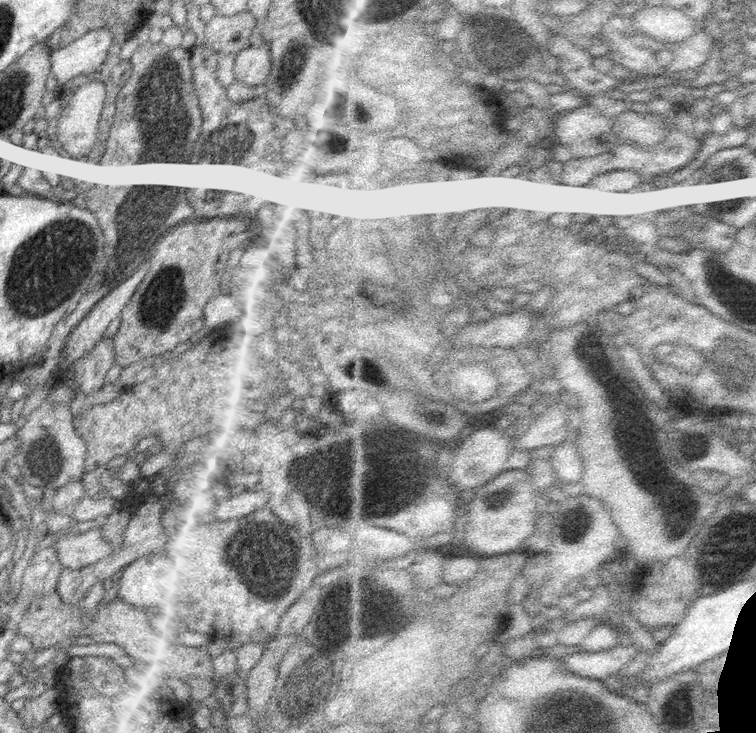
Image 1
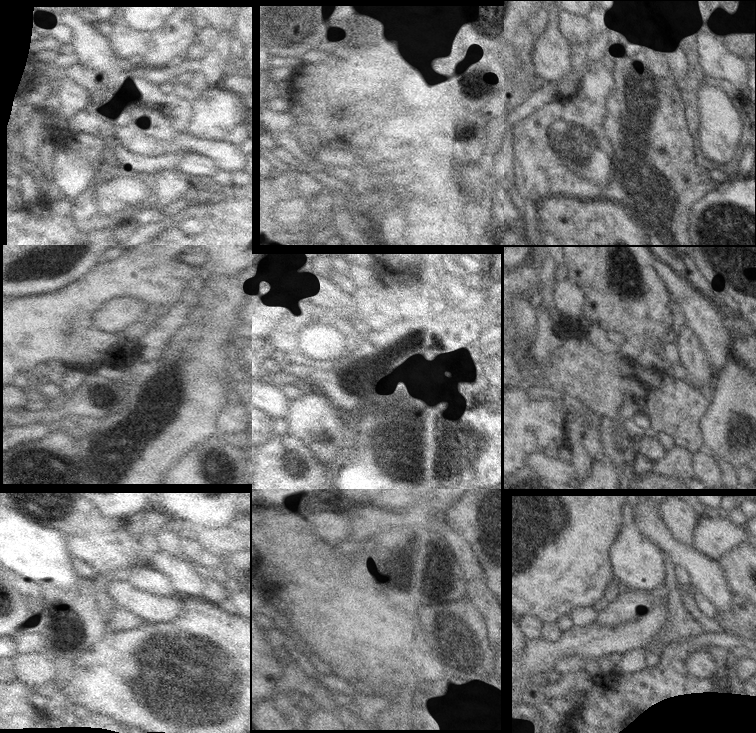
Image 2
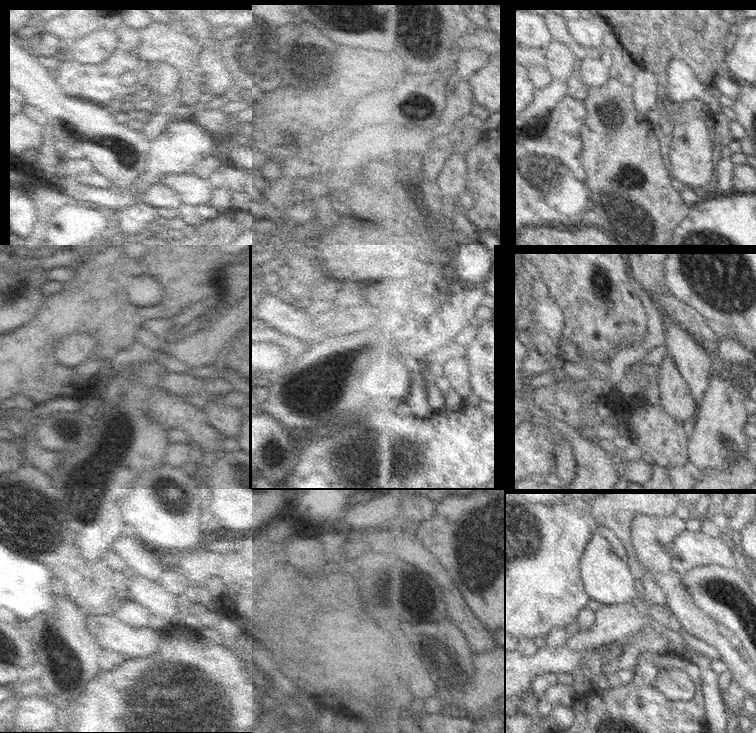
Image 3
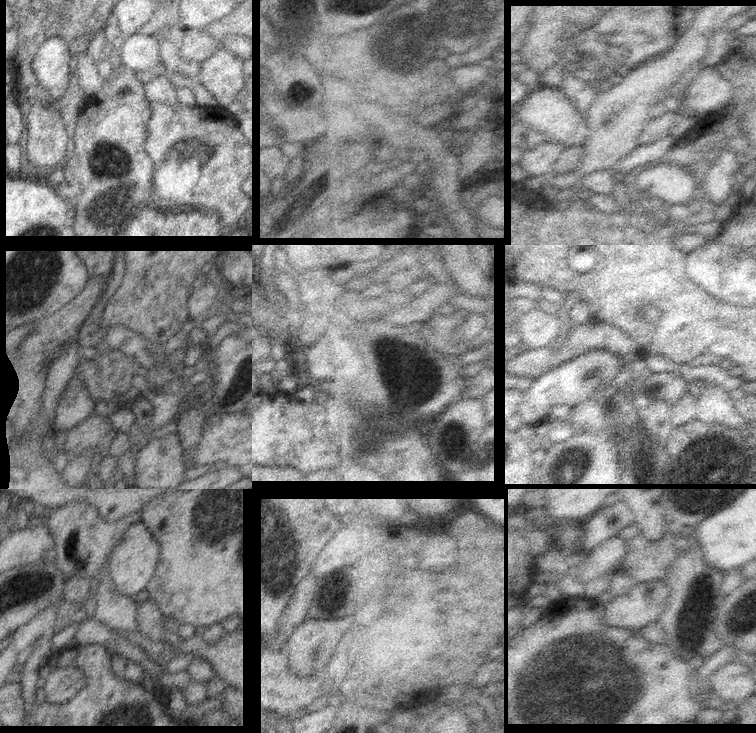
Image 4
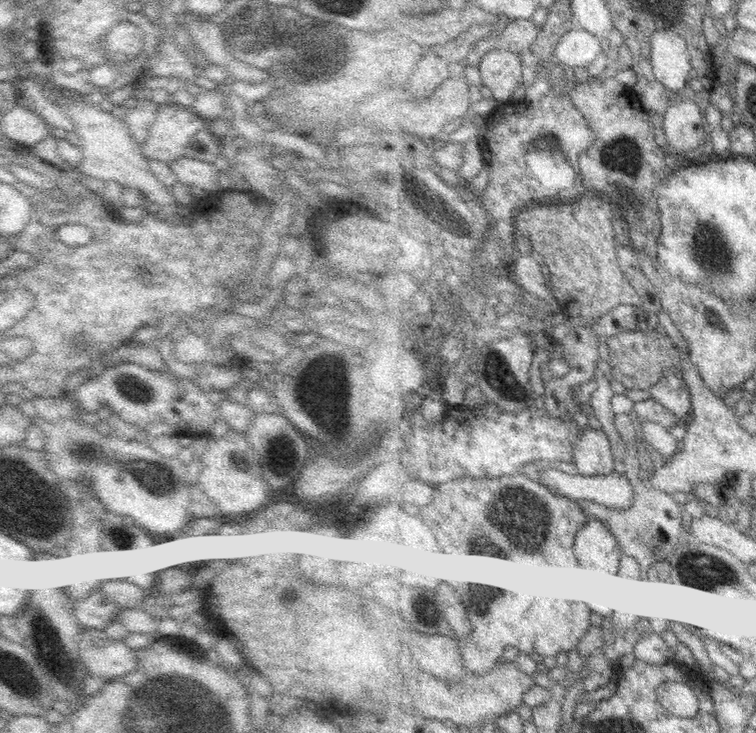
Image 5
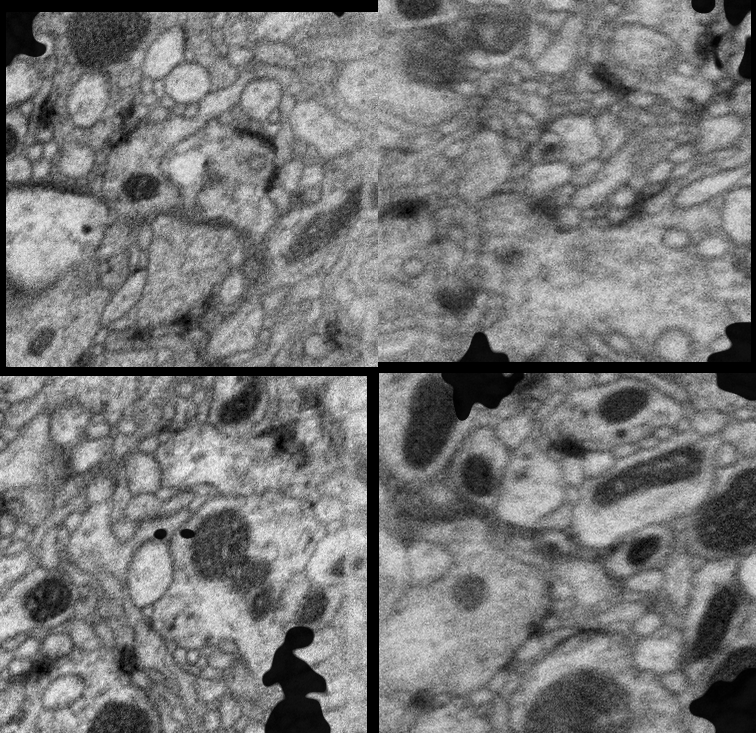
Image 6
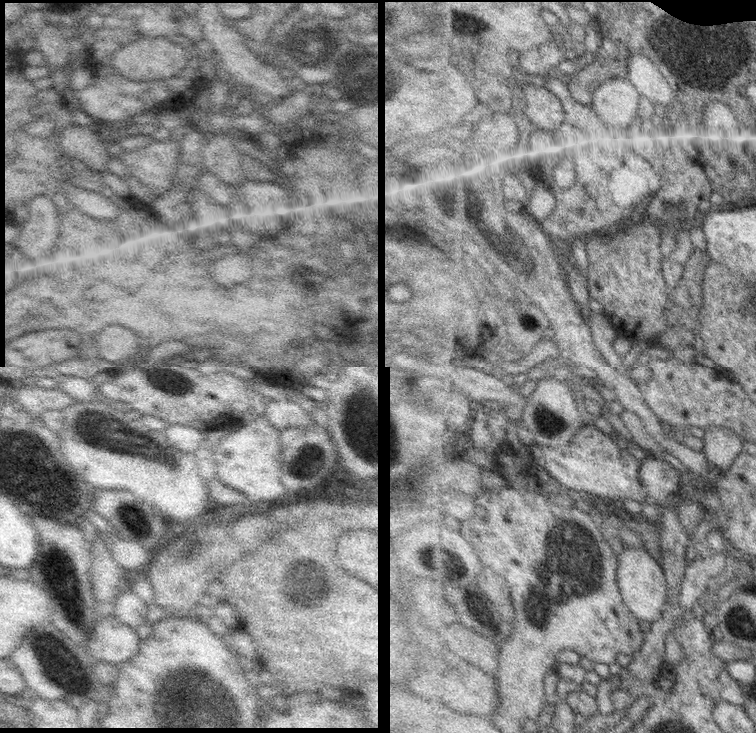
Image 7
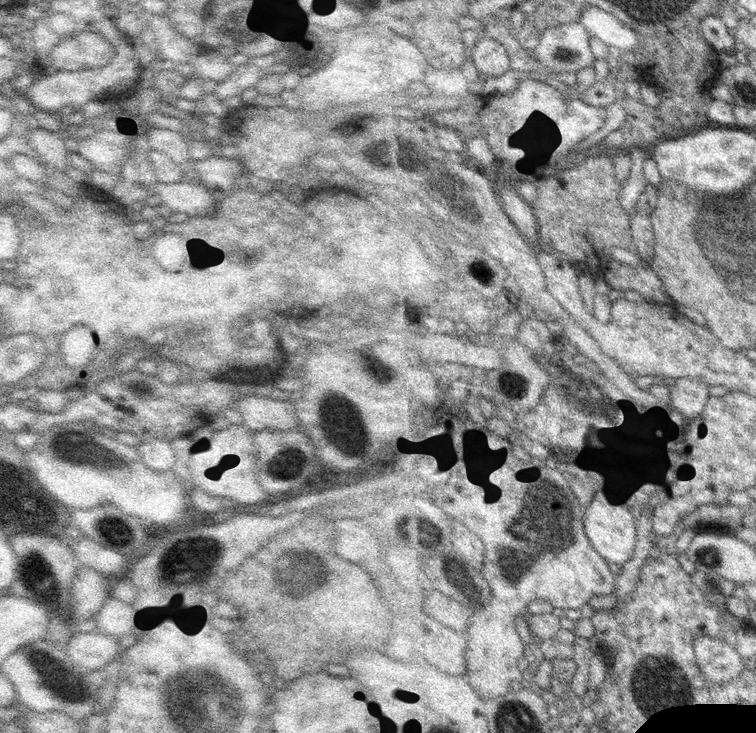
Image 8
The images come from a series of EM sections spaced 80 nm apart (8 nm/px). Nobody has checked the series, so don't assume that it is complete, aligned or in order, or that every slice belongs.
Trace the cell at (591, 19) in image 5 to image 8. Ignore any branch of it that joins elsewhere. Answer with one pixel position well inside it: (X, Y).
(605, 26)

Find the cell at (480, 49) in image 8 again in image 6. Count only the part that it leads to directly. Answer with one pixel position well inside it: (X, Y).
(259, 98)

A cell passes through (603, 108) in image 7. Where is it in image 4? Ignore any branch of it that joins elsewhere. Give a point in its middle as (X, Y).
(139, 53)

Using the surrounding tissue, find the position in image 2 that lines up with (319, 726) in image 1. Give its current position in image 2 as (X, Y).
(441, 684)

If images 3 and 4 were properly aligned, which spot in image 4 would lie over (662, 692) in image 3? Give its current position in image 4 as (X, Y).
(80, 691)

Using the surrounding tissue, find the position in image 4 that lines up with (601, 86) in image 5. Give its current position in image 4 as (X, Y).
(122, 94)

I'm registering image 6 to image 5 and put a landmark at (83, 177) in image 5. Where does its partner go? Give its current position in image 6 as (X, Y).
(667, 180)

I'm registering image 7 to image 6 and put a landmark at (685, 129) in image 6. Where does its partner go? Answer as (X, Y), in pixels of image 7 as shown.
(108, 138)

